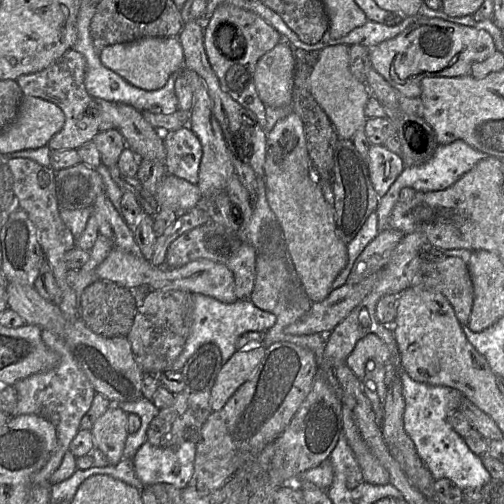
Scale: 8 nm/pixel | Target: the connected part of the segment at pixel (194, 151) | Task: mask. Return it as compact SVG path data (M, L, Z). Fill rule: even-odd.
M188 124L179 129L161 132L166 150L166 170L170 175L197 185L202 146Z

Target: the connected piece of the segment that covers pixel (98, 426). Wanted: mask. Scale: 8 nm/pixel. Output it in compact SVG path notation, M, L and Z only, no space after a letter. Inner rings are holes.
M118 405L112 406L96 420L91 430L95 447L107 458L109 465L123 459L127 432L128 414Z

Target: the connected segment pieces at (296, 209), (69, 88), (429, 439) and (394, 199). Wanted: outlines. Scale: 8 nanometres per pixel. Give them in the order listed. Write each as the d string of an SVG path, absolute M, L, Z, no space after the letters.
M296 113L279 120L267 135L264 164L267 201L301 284L312 302L324 300L348 262L347 244L336 234L335 213L312 166L304 126Z
M70 49L55 60L47 68L30 74L21 75L16 79L23 96L34 96L56 104L65 115L62 129L48 142L50 150L79 149L88 142L92 142L99 133L98 121L90 112L92 97L85 88L86 60L84 56Z
M400 372L405 409L404 428L413 441L419 457L435 480L447 478L460 489L482 489L492 477L484 467L482 458L476 455L452 426L447 417L459 409L465 397L459 390L447 386L435 386L414 381L406 372Z
M458 139L449 144L439 145L432 158L426 163L419 166L405 167L390 186L386 194L380 197L379 205L376 209L379 232L392 229L389 224L390 214L399 201L399 194L403 188L413 188L416 192L444 190L453 185L461 176L471 170L476 163L488 156L489 155L473 148L463 140Z

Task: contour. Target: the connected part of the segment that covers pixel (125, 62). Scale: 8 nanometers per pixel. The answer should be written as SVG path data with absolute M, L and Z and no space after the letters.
M148 37L133 42L113 44L98 52L101 63L135 87L153 91L162 88L170 75L184 68L184 52L177 37Z

